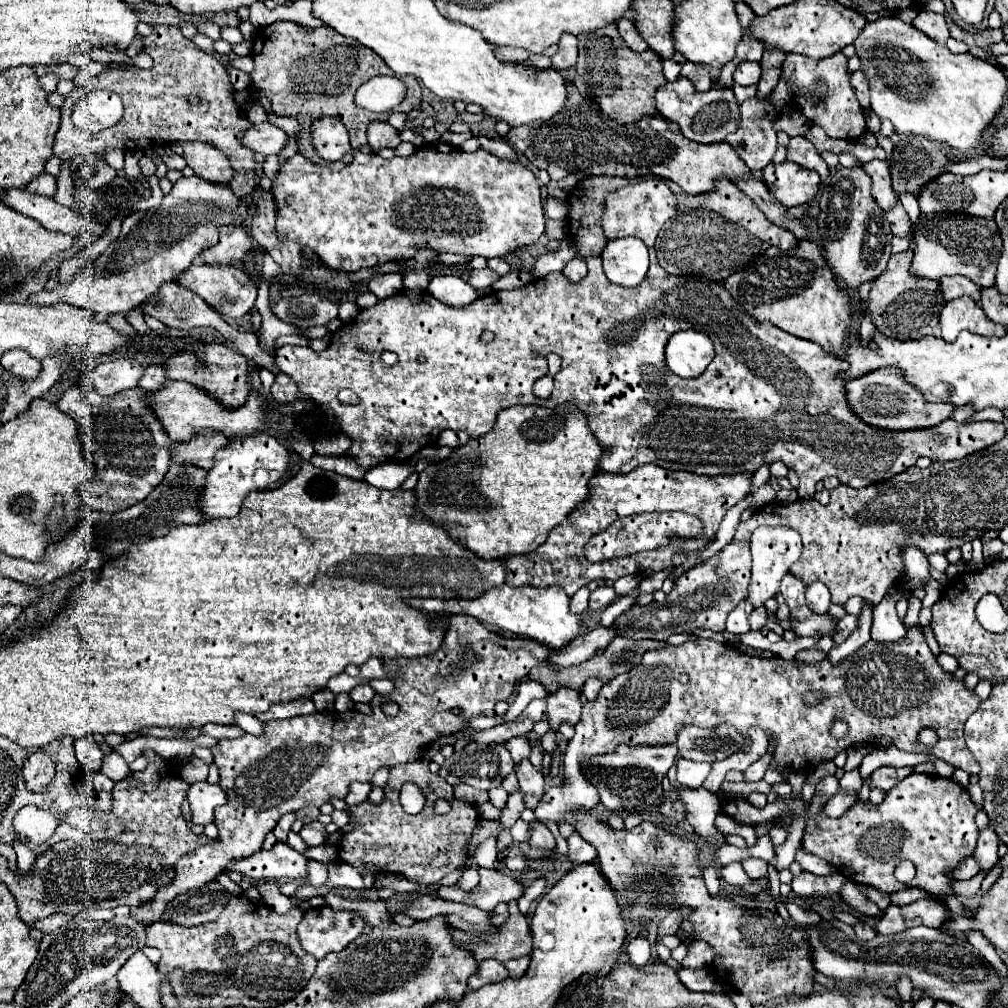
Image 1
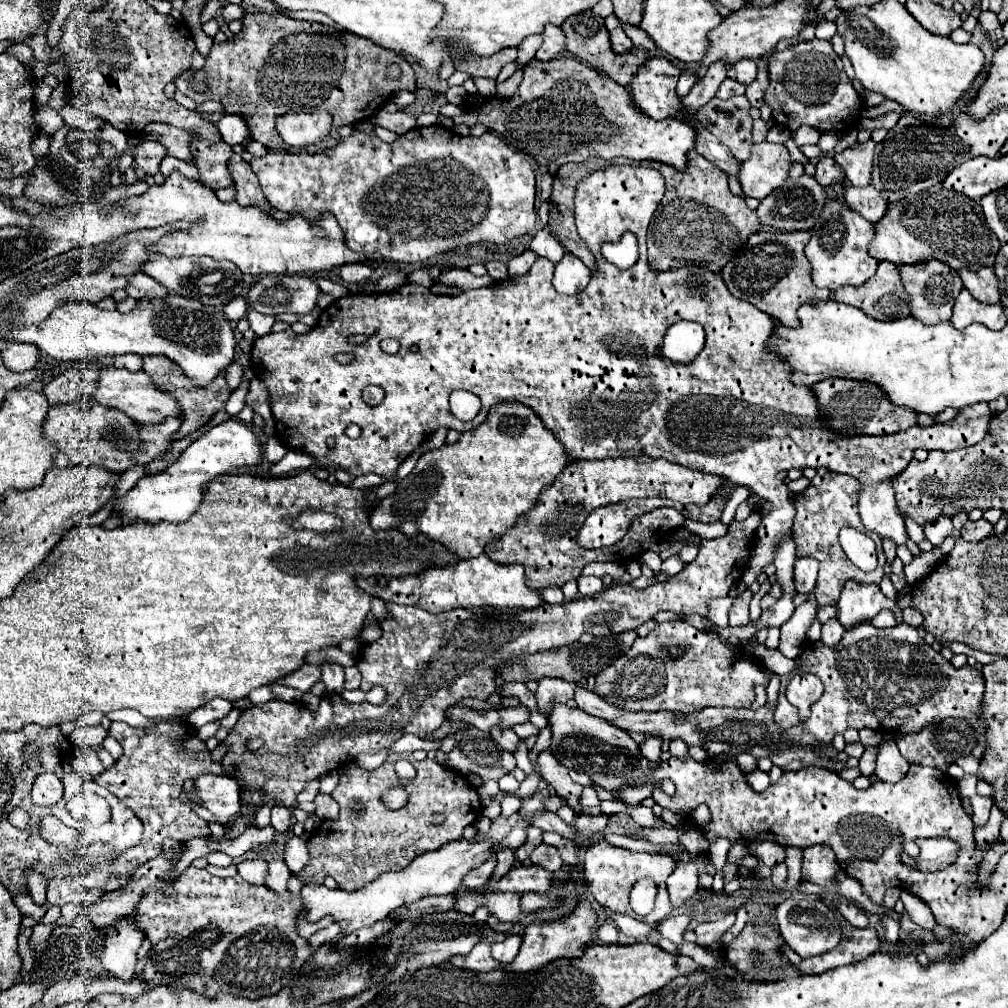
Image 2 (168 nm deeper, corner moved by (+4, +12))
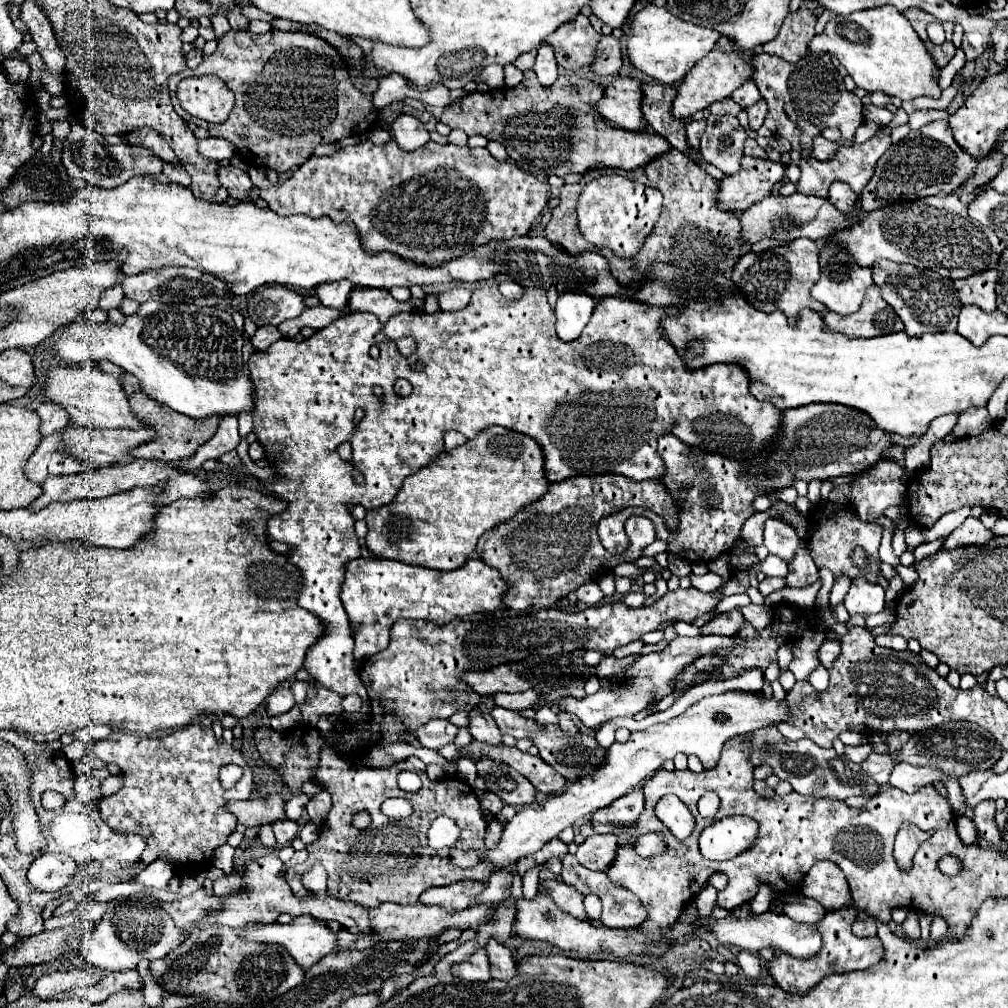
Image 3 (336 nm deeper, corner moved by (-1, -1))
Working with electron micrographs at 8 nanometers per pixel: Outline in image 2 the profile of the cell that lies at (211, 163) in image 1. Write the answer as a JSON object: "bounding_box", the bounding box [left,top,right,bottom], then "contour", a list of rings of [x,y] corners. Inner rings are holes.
{"bounding_box":[144,123,192,163],"contour":[[[150,123],[144,129],[144,137],[162,143],[168,149],[168,155],[182,159],[186,163],[192,163],[192,149],[190,149],[192,133],[178,127],[164,125],[164,123]]]}

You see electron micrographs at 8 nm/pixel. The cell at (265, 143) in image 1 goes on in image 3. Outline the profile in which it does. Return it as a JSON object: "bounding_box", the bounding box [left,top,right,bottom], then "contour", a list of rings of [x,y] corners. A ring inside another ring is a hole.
{"bounding_box":[199,138,235,160],"contour":[[[205,138],[205,140],[199,140],[199,154],[207,160],[223,160],[223,158],[233,158],[235,154],[235,148],[223,140],[223,138]]]}

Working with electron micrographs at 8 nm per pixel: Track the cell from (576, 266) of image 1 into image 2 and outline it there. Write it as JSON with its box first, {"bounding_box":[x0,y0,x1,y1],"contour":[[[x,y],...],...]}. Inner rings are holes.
{"bounding_box":[554,251,590,295],"contour":[[[566,251],[562,261],[554,269],[554,287],[558,293],[574,295],[582,291],[590,281],[590,269],[572,253]]]}

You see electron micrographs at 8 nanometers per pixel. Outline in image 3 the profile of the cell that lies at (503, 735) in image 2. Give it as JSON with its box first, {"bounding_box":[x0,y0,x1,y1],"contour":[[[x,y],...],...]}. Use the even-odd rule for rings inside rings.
{"bounding_box":[467,710,501,746],"contour":[[[471,710],[467,728],[475,740],[495,744],[495,746],[501,744],[501,730],[485,710]]]}

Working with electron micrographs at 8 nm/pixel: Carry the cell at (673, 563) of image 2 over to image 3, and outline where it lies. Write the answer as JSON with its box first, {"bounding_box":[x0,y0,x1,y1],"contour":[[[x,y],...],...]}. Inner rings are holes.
{"bounding_box":[689,572,723,592],"contour":[[[709,572],[705,576],[693,576],[691,574],[689,578],[691,578],[693,586],[697,590],[701,590],[701,592],[715,592],[715,590],[719,590],[723,586],[723,578],[719,574],[713,574],[713,572]]]}

